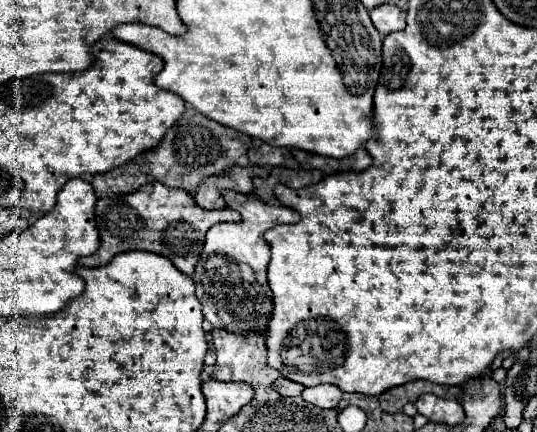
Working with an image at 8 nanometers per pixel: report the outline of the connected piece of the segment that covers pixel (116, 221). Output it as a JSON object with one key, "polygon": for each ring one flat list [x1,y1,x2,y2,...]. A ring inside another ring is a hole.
{"polygon":[[160,182,142,186,140,190,120,196,120,198,102,198,96,204,96,224,100,232,100,250,92,256,78,258,80,266,104,266,112,256,128,250,148,250,154,254,166,256,174,266,192,274,198,262,198,256,204,246,204,236,208,228,220,222,240,222,240,214,232,208,224,210,204,210,196,206,194,198,180,188,168,188]]}

